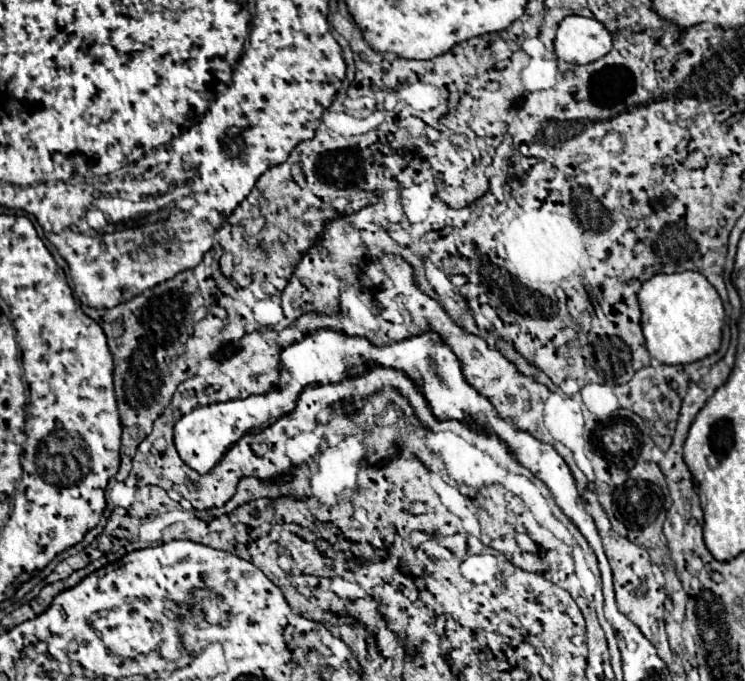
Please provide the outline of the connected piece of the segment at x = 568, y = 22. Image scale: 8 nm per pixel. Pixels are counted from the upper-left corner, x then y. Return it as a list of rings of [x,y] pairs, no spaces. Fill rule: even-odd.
[[[567,16],[555,35],[555,55],[573,65],[587,65],[611,51],[611,33],[596,19]]]

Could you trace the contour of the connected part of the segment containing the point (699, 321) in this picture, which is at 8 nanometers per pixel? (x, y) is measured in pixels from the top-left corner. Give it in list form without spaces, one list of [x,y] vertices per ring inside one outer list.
[[[699,271],[653,275],[639,291],[639,305],[645,346],[659,363],[693,363],[719,349],[725,317],[723,303],[715,287]]]

